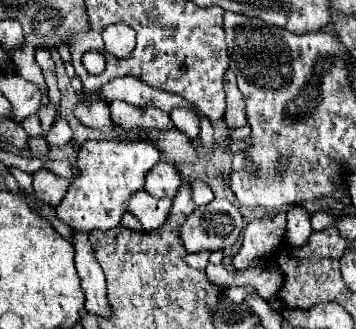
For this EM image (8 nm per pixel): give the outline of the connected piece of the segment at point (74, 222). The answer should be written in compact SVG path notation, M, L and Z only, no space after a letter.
M87 141L81 145L81 151L77 155L77 167L81 169L81 177L69 185L67 195L63 201L55 207L57 217L65 221L71 229L79 231L93 231L93 229L111 229L117 227L123 213L127 211L127 197L135 191L143 191L145 175L149 169L159 161L159 151L153 143L147 141L131 141L131 143L117 143L117 141Z

